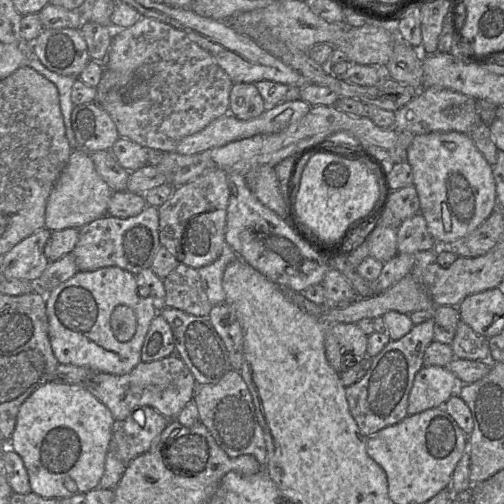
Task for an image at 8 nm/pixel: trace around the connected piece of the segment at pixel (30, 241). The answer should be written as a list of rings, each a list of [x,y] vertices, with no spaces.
[[[44,227],[7,252],[1,264],[5,279],[35,282],[50,264],[43,251],[50,236],[51,231]]]

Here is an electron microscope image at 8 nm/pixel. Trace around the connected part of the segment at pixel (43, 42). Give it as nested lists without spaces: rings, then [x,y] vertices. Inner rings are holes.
[[[43,29],[40,35],[30,45],[30,57],[38,58],[41,63],[57,74],[78,78],[91,61],[87,44],[79,29]]]

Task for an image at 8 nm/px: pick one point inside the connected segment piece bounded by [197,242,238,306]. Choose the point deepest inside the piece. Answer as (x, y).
(211, 275)

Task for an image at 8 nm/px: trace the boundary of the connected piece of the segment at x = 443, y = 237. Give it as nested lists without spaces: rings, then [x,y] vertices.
[[[432,132],[415,135],[407,150],[413,185],[420,200],[420,212],[427,230],[440,245],[450,243],[476,230],[498,207],[492,166],[465,133]]]

